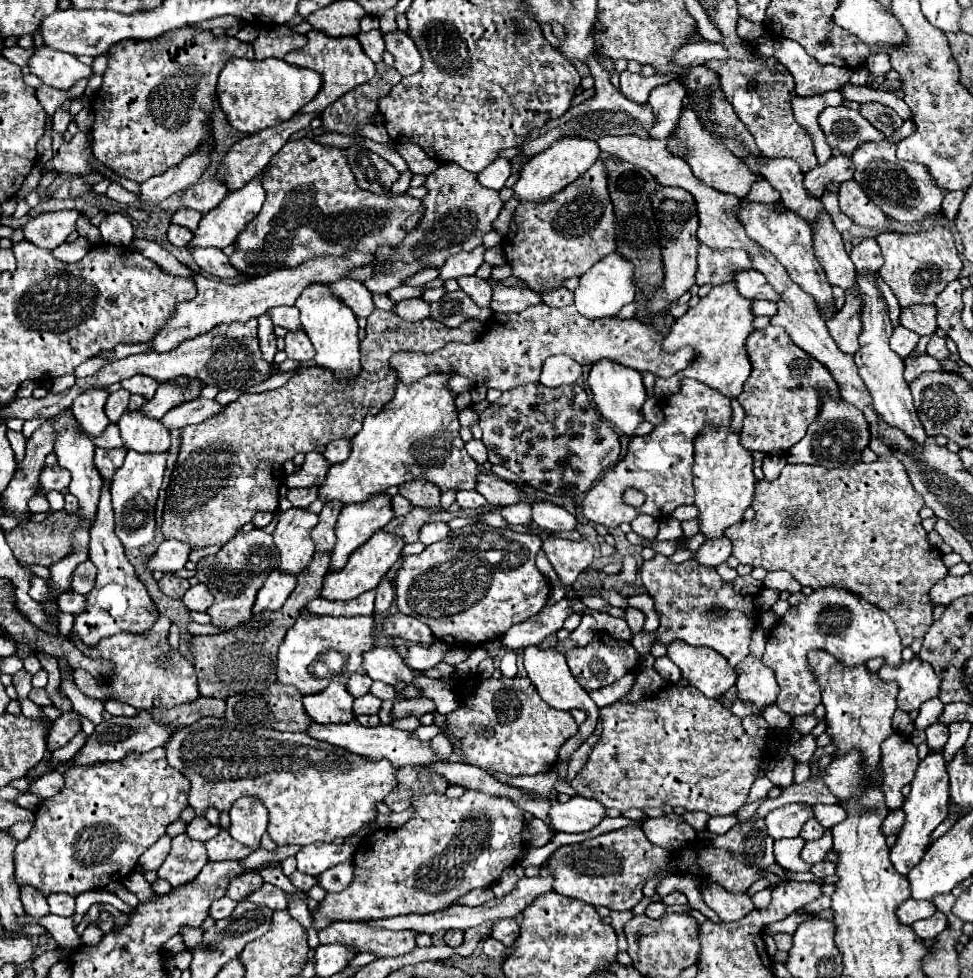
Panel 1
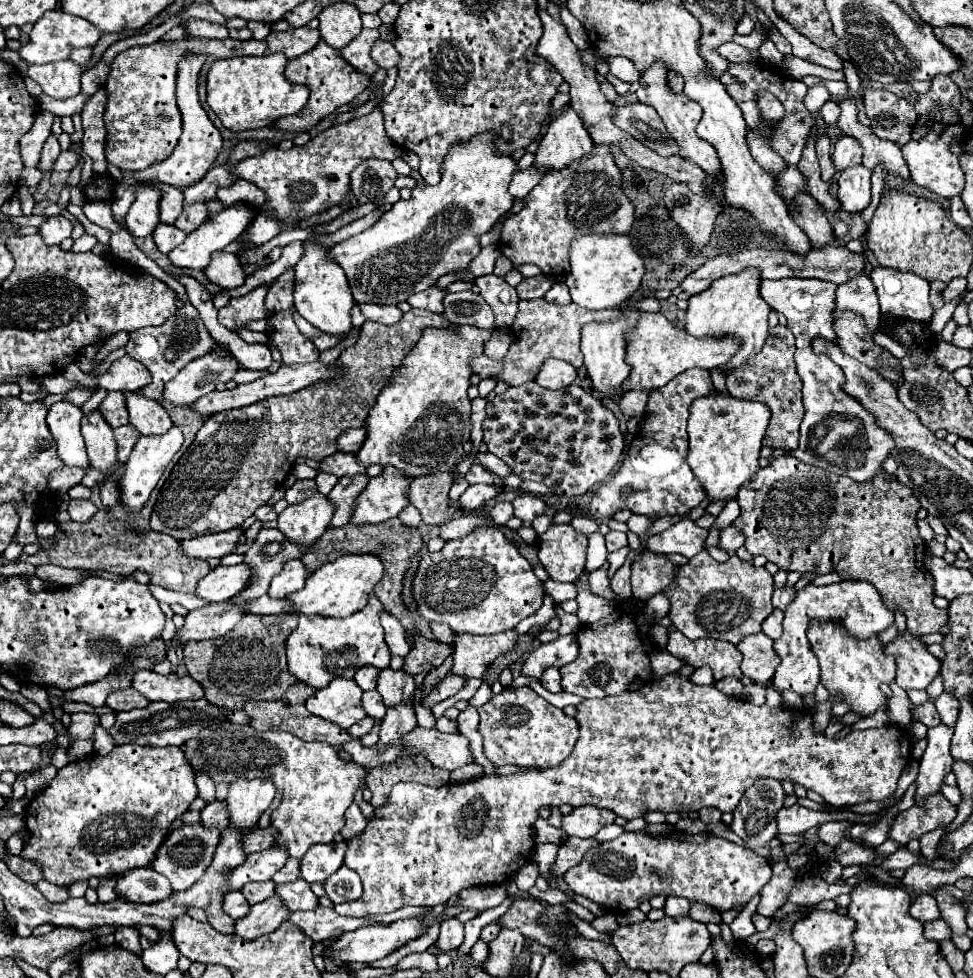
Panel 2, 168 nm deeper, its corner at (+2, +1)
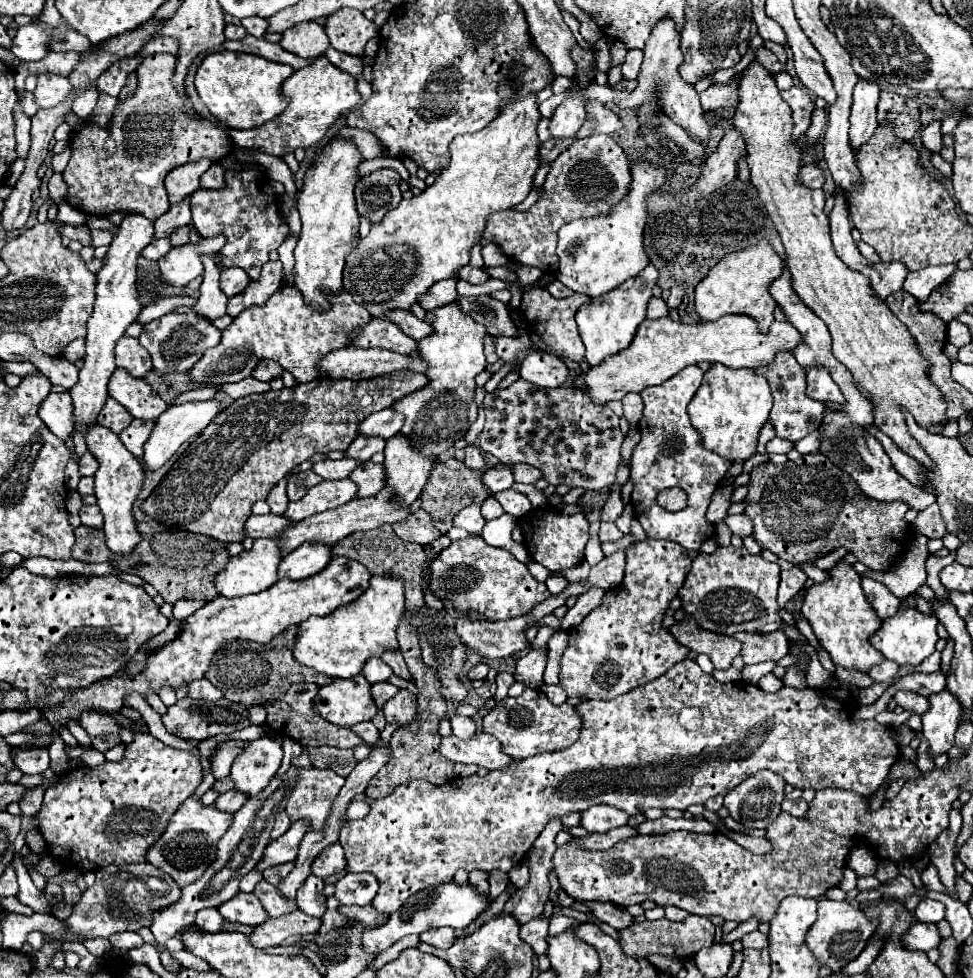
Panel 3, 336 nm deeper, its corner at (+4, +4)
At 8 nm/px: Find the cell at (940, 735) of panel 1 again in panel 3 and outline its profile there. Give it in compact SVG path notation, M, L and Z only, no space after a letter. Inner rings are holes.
M900 690L900 692L894 694L894 700L896 700L898 706L902 706L904 710L908 710L912 714L918 714L918 716L924 716L930 710L930 700L920 696L920 694Z

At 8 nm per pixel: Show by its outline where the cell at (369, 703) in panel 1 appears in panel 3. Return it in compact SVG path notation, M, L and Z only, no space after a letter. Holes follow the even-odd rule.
M376 682L376 684L372 684L372 700L374 700L376 708L382 710L386 700L392 698L396 692L398 692L398 688L392 686L390 682Z

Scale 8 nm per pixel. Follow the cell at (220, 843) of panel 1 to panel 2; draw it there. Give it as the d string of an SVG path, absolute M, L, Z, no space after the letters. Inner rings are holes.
M256 829L254 833L244 837L244 851L246 853L256 853L272 847L272 839L276 839L276 831L268 829Z

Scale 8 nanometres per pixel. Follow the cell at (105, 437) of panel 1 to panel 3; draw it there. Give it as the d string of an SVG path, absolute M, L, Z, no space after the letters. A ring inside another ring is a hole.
M132 420L132 424L120 432L122 444L140 460L142 458L142 444L146 442L146 436L150 436L150 428L154 428L152 420Z

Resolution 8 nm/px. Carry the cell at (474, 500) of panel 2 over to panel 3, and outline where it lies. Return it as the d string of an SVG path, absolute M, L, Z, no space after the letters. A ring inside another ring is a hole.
M498 464L496 468L490 468L488 472L484 472L482 484L486 486L486 490L490 494L496 494L496 492L502 492L502 490L508 490L514 484L514 476L512 476L508 466Z

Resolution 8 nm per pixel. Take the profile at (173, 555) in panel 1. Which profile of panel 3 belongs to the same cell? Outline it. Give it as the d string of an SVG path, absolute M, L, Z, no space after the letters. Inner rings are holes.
M266 514L266 516L250 516L246 520L246 528L244 528L244 538L272 538L274 534L278 534L286 524L290 524L288 520L284 520L284 516L274 516L274 514Z

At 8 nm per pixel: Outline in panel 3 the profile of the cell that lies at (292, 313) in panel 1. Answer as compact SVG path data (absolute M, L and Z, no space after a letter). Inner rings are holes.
M372 318L364 324L360 332L354 334L352 344L356 348L386 348L398 354L410 354L418 348L418 344L408 338L396 324L382 318Z

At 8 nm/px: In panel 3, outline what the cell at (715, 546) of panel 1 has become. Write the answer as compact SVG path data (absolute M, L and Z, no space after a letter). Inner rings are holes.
M744 514L728 516L724 522L728 524L728 528L732 530L732 534L734 534L734 536L746 538L746 536L750 536L750 534L752 534L752 524L750 524L750 520L746 520L746 516L744 516Z

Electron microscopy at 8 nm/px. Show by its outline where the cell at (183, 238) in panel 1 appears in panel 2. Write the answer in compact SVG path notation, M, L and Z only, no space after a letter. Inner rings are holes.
M160 223L152 237L154 237L154 243L156 243L160 253L170 253L174 247L178 247L186 239L186 233L176 229L174 225L162 225Z

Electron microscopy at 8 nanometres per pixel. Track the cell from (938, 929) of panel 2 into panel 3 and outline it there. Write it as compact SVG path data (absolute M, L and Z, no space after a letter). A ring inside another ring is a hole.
M918 922L910 932L906 932L906 948L918 948L928 952L930 948L936 948L942 942L942 936L936 928L936 924L924 924Z

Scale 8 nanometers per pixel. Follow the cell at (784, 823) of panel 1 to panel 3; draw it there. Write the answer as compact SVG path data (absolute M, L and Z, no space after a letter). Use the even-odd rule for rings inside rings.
M798 798L798 800L784 800L782 802L782 810L788 812L790 816L796 816L796 818L804 818L806 812L808 812L808 802Z

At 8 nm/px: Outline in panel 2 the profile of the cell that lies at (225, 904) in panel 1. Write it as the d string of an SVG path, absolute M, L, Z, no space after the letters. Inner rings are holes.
M230 891L224 897L224 913L232 919L242 919L250 909L250 903L246 903L242 891Z

